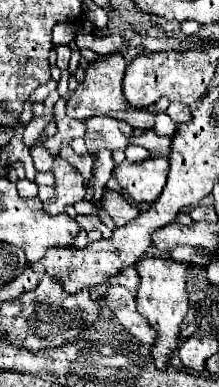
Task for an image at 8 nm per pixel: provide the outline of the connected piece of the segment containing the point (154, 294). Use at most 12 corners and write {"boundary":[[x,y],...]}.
{"boundary":[[142,258],[138,312],[166,368],[188,312],[186,262]]}

